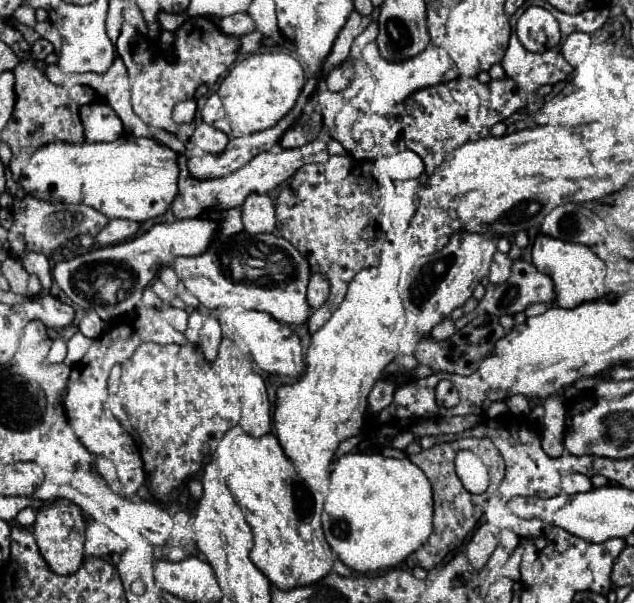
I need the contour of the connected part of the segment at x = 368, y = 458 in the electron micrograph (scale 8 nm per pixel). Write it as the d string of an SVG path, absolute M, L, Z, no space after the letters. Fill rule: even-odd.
M350 452L340 457L332 467L322 525L328 545L342 563L358 573L372 573L402 563L410 553L414 553L428 541L432 533L432 511L430 483L422 469L418 469L410 459L392 459L378 452Z

